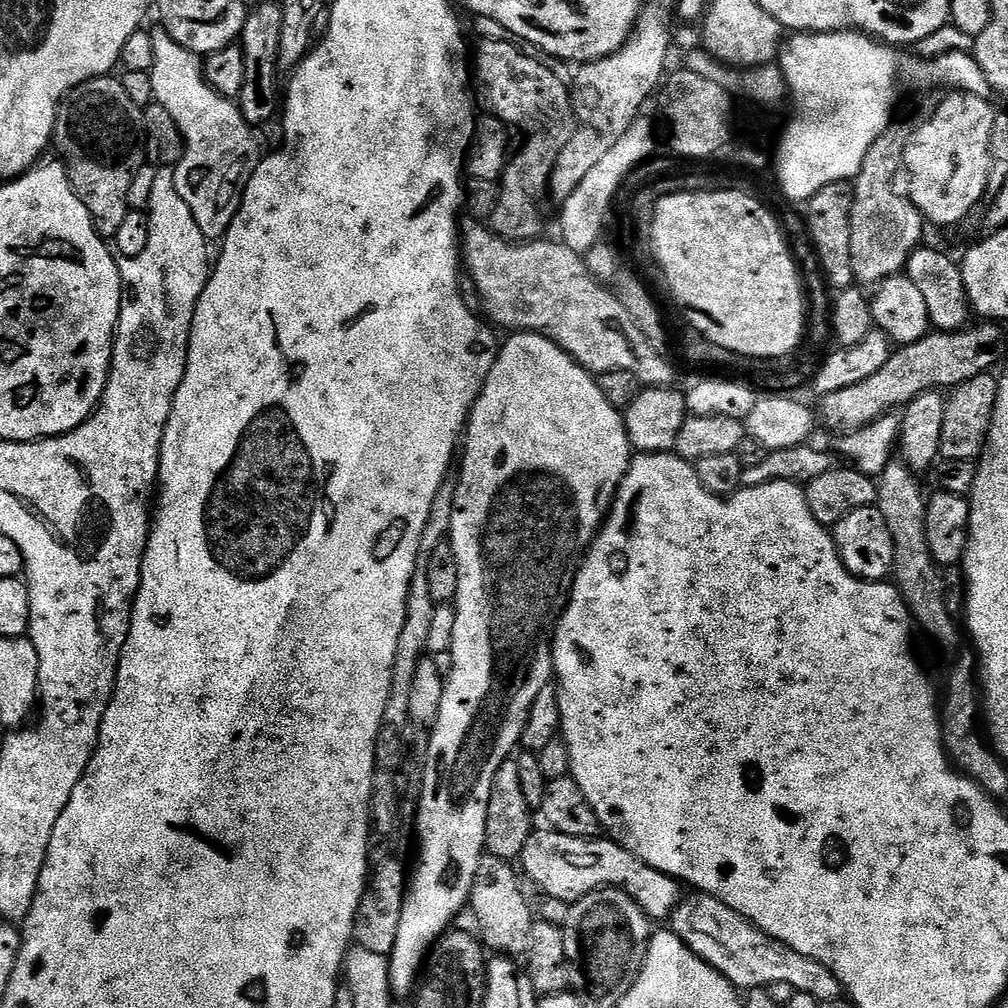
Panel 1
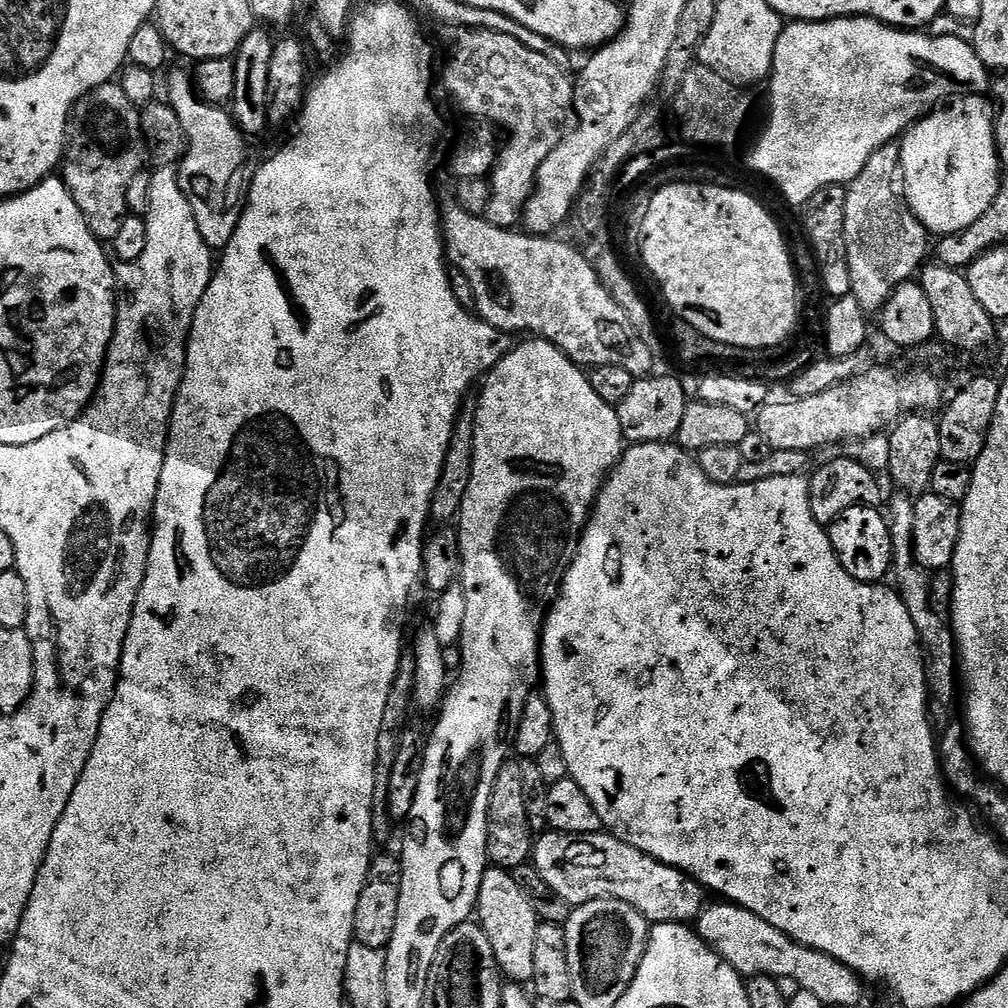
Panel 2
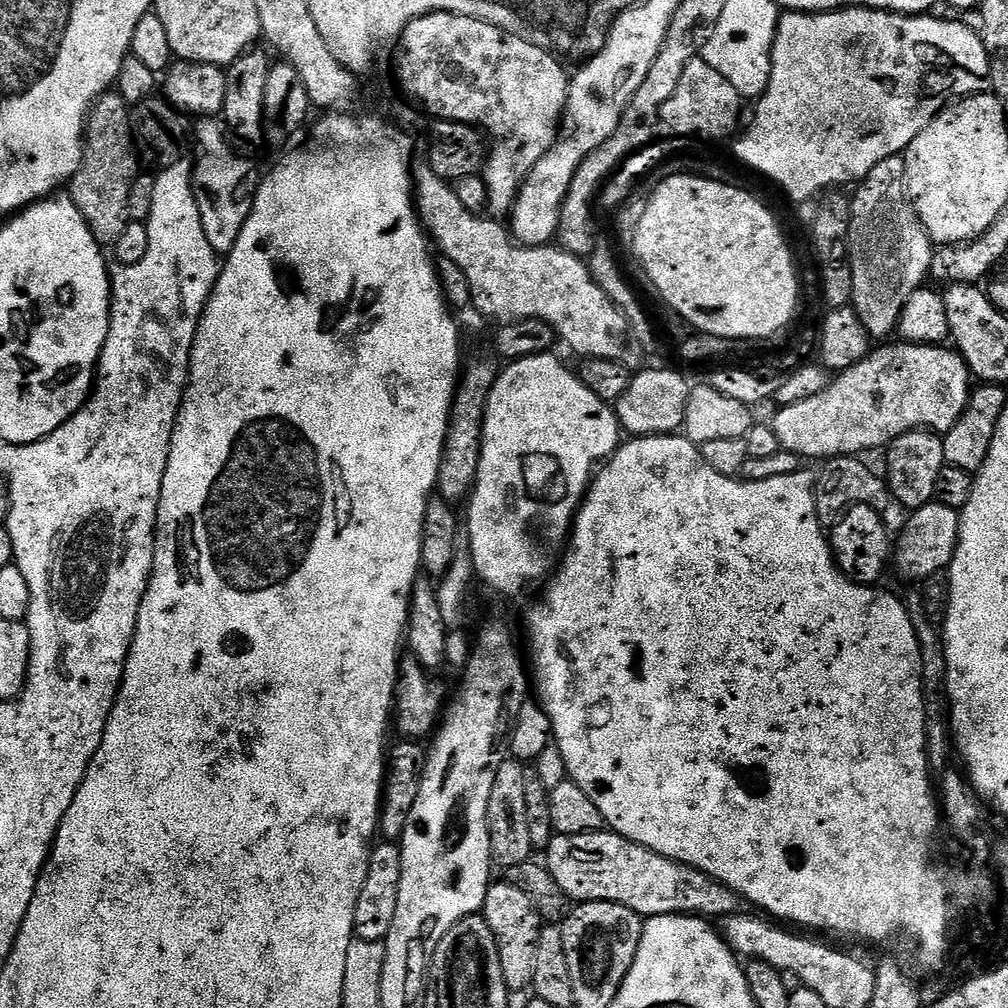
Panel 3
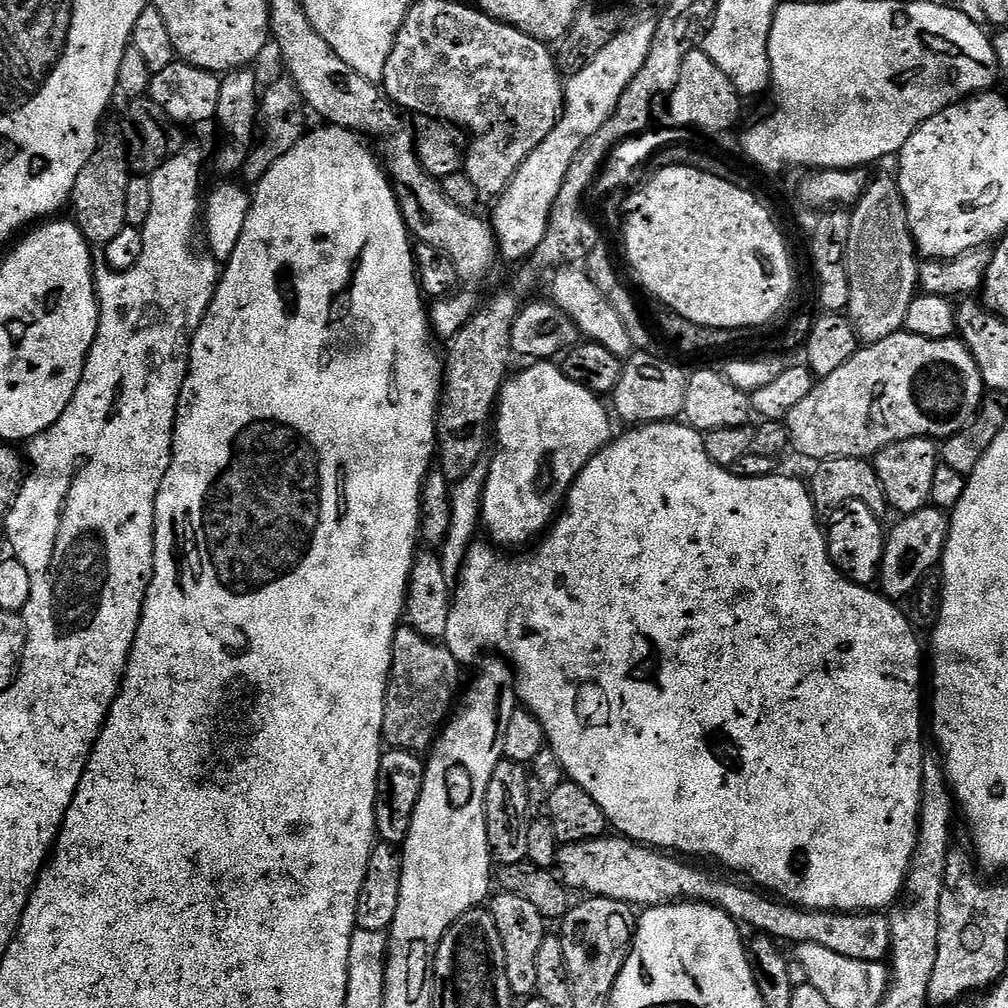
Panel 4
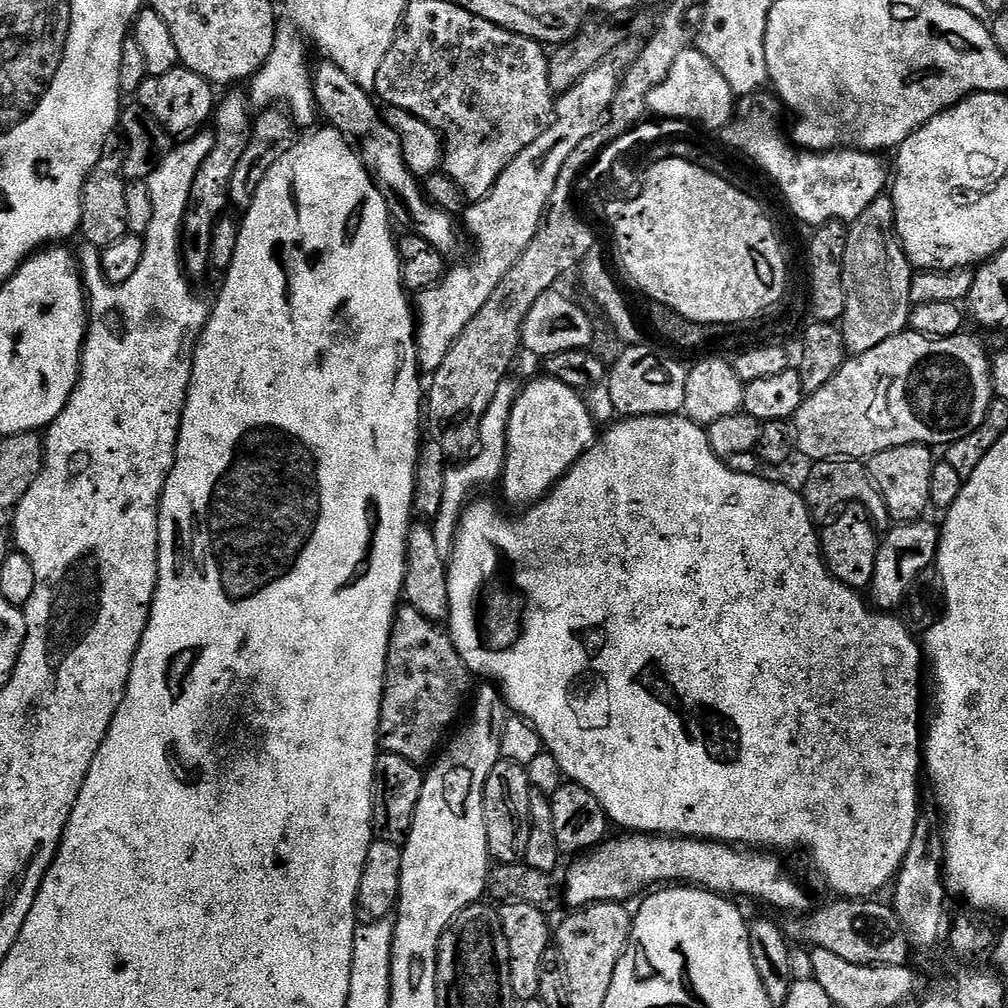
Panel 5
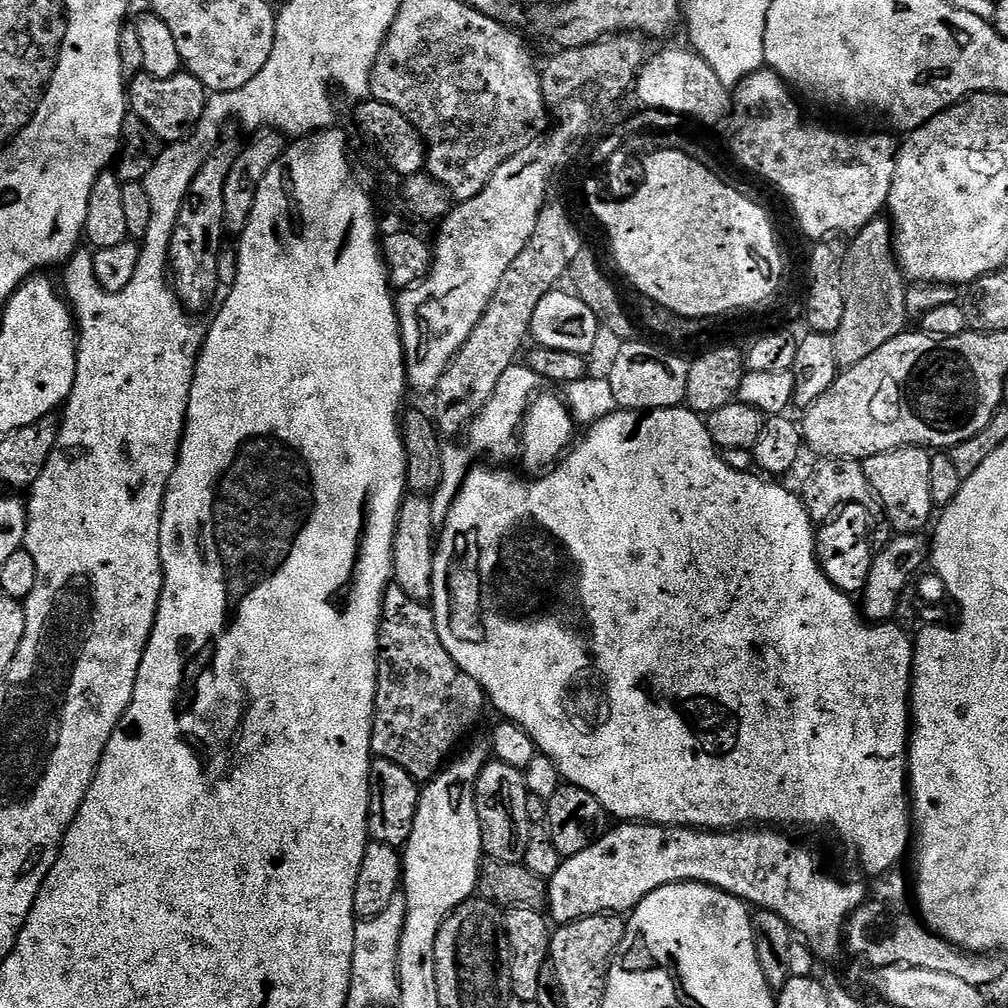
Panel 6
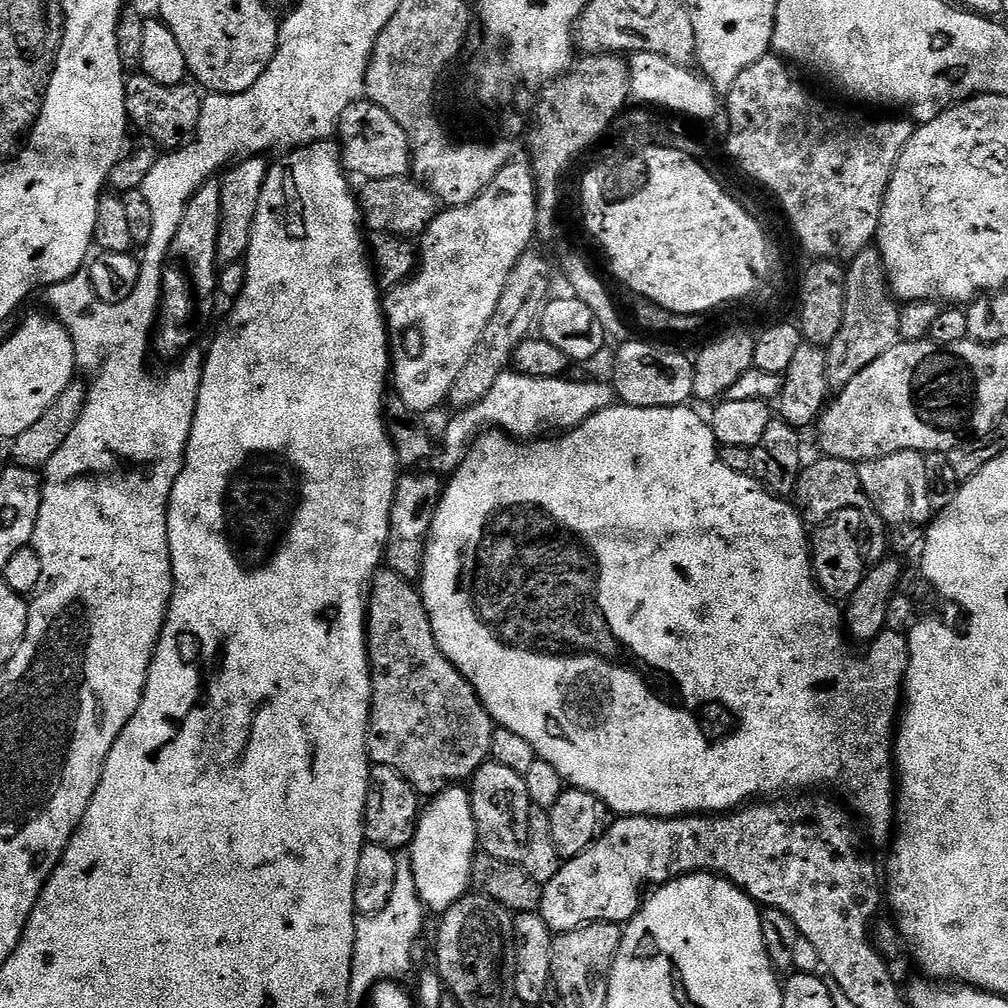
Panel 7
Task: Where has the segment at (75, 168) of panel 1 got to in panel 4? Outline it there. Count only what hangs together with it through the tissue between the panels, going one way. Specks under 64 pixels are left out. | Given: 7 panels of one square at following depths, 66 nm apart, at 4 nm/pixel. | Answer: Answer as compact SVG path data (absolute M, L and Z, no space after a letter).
M123 143L107 144L97 148L90 162L86 162L82 174L78 174L78 182L74 182L74 190L70 197L70 208L76 211L74 223L80 227L80 233L92 246L109 244L128 227L126 222L126 190L130 179L128 153Z

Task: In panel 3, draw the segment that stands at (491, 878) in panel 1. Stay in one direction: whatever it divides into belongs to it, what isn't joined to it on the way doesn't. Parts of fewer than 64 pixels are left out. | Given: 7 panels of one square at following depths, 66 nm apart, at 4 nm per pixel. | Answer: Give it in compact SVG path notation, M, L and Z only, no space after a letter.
M507 882L489 883L486 902L482 909L484 921L494 930L494 938L498 942L498 958L502 958L502 978L506 978L509 993L527 993L534 982L534 958L538 950L538 934L542 927L540 912L518 890L518 886Z

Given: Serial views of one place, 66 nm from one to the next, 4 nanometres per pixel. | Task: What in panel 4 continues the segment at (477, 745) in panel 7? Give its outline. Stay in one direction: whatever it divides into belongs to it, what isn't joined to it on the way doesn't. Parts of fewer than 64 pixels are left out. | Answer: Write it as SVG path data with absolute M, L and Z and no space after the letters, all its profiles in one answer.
M407 626L396 629L384 703L382 737L389 749L397 748L417 754L427 753L431 749L457 703L461 691L460 671L462 665L443 643L427 640Z

